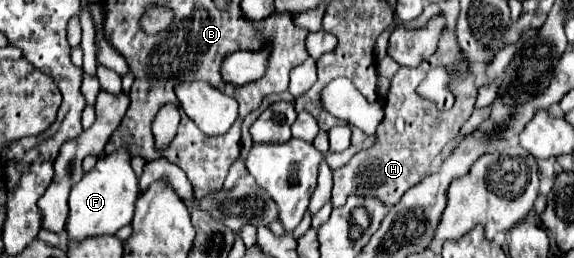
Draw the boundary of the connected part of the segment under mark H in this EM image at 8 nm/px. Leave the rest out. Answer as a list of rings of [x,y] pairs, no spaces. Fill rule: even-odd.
[[[446,26],[440,34],[438,48],[430,58],[426,58],[416,68],[398,70],[388,90],[388,98],[384,104],[386,116],[378,124],[376,142],[368,150],[354,154],[346,166],[334,170],[334,188],[332,188],[334,206],[344,206],[346,198],[352,194],[374,196],[384,204],[394,206],[408,188],[416,186],[432,170],[434,160],[438,158],[442,148],[458,134],[460,126],[470,118],[474,110],[478,86],[476,86],[476,78],[468,72],[468,66],[470,64],[466,62],[462,50],[458,50],[454,32]],[[436,66],[446,66],[446,70],[458,74],[458,78],[450,82],[450,92],[454,94],[454,106],[450,110],[438,110],[434,102],[422,98],[416,92],[418,84],[422,82],[422,78],[426,78],[428,70]]]

